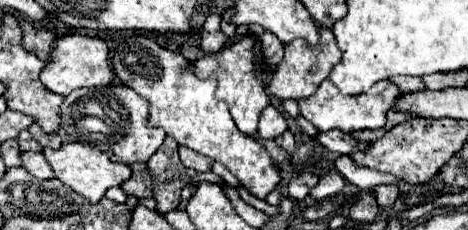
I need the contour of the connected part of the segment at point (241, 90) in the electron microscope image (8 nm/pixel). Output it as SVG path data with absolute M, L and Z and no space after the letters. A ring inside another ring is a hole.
M244 36L238 42L222 48L216 54L208 54L192 64L192 72L198 78L214 76L218 80L218 100L224 100L230 106L230 114L238 126L238 130L246 136L254 136L258 128L260 112L270 104L268 94L264 92L262 80L258 78L254 64L254 38Z

